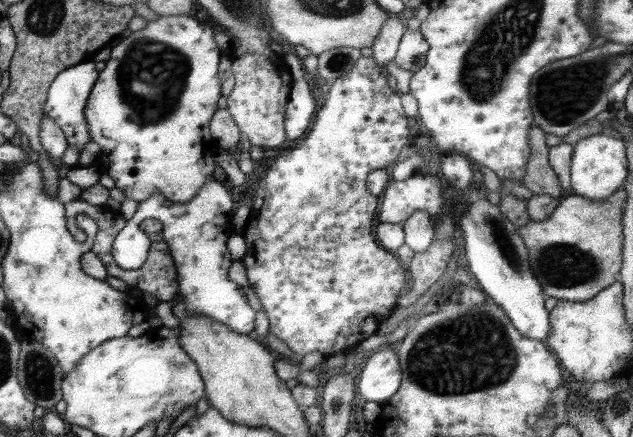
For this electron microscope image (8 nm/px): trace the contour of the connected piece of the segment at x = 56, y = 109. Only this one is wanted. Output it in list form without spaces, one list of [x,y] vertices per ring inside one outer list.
[[[93,61],[65,69],[51,85],[46,105],[43,106],[43,115],[60,125],[69,145],[76,145],[79,152],[85,143],[89,143],[90,131],[87,129],[86,107],[91,90],[98,82],[99,73]]]

